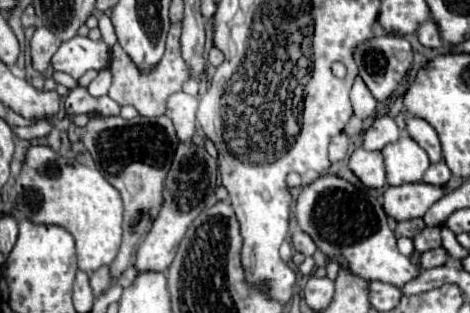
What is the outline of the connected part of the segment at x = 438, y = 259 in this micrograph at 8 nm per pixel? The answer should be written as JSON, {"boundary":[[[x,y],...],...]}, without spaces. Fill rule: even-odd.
{"boundary":[[[439,247],[439,249],[431,249],[431,251],[421,253],[419,261],[433,261],[433,267],[439,267],[445,263],[445,257],[447,257],[447,251],[443,247]]]}

